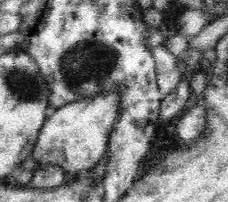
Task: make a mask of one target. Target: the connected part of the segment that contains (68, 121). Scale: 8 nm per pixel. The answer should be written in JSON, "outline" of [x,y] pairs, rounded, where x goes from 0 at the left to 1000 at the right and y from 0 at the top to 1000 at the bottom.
{"outline":[[[504,441],[474,450],[474,470],[421,470],[412,490],[294,510],[250,535],[202,584],[127,762],[158,787],[171,832],[268,817],[303,876],[421,827],[465,767],[491,629],[518,599],[518,535],[522,460]]]}

